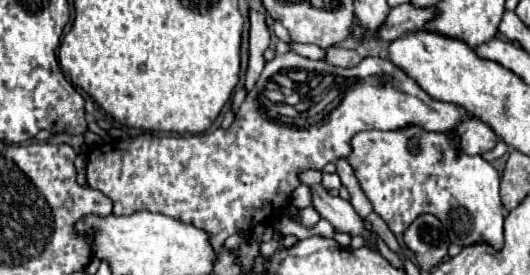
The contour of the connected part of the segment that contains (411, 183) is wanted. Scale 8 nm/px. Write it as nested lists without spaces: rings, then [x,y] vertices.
[[[405,127],[399,131],[363,131],[351,141],[353,151],[349,155],[349,165],[361,183],[361,189],[373,203],[375,213],[389,225],[395,237],[415,221],[417,215],[435,215],[449,233],[449,241],[459,247],[469,245],[491,245],[495,251],[503,245],[503,219],[507,211],[503,209],[499,197],[499,173],[479,155],[469,157],[457,151],[457,139],[451,133],[427,133],[421,127]]]

